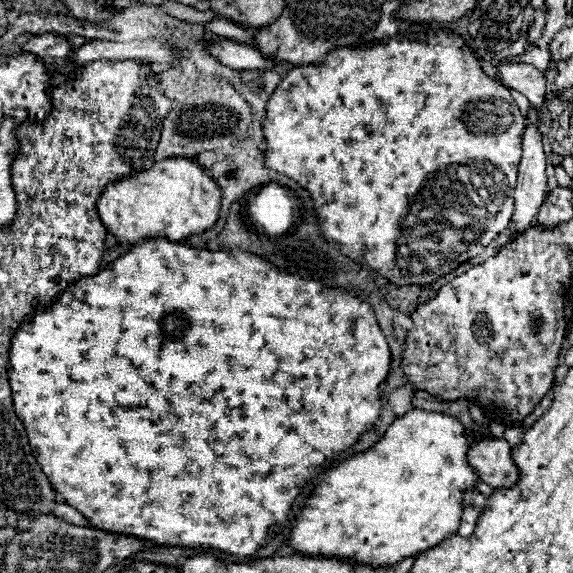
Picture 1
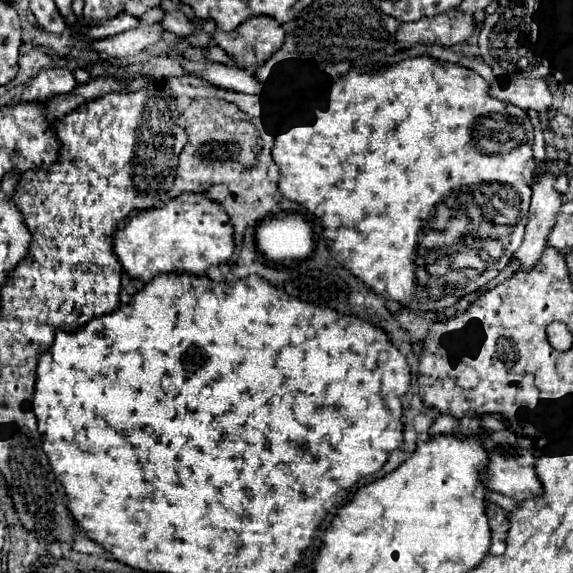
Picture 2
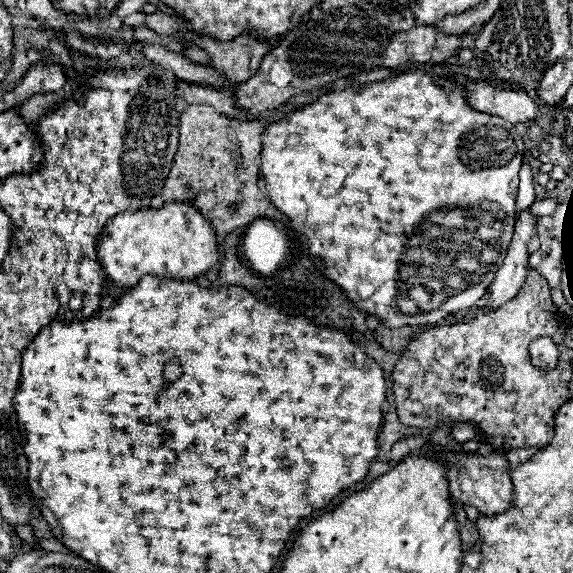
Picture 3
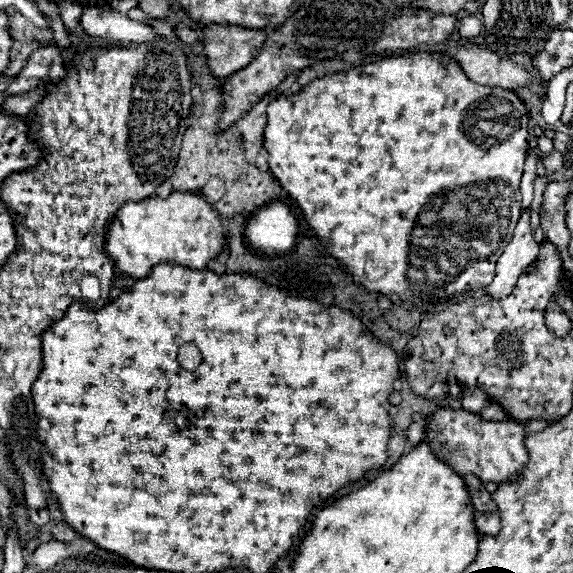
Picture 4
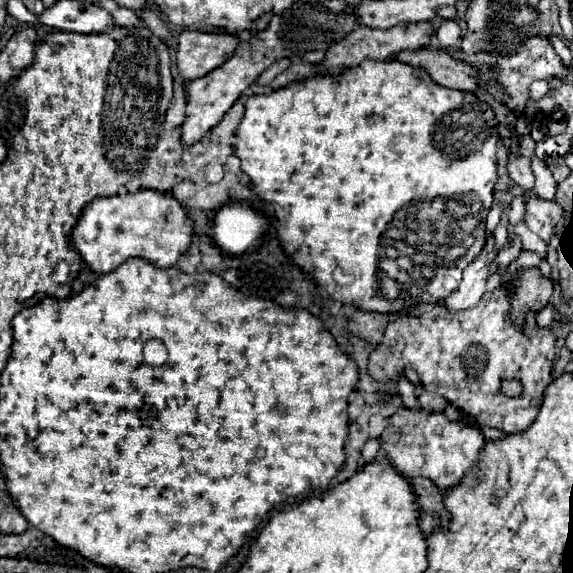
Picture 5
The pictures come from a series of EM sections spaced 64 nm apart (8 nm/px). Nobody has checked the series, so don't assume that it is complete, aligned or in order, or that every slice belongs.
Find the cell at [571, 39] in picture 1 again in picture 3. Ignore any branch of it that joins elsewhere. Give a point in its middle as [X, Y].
[564, 73]

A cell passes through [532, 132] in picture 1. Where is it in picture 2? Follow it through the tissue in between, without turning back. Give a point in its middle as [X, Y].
[546, 202]

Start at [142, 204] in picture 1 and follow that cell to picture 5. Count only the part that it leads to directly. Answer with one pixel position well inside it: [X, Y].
[151, 226]

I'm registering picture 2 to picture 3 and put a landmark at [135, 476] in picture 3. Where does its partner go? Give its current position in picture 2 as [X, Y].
[155, 473]

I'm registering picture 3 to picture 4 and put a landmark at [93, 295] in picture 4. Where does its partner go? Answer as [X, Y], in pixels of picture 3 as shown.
[78, 306]

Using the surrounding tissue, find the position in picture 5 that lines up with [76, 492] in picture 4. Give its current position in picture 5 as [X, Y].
[38, 483]

